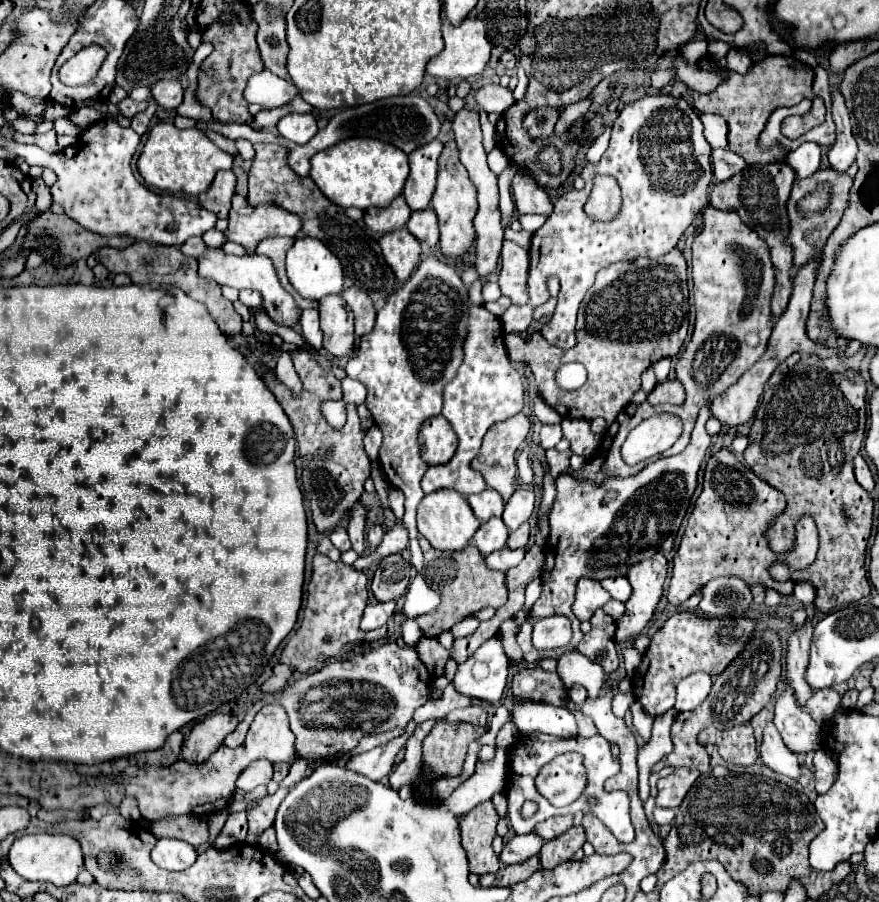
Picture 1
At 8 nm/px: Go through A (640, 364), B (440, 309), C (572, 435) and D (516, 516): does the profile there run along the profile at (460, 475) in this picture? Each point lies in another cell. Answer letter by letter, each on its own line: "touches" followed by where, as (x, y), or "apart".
A: touches (507, 351)
B: touches (460, 364)
C: apart
D: apart

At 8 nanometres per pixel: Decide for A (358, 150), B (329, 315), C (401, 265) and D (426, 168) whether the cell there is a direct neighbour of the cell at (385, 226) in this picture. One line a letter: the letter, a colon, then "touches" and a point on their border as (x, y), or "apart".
A: touches (383, 208)
B: apart
C: touches (391, 232)
D: touches (406, 202)

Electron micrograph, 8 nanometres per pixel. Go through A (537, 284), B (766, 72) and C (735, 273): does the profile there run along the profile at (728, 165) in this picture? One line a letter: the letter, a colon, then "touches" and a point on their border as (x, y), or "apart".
A: touches (711, 165)
B: touches (737, 154)
C: apart

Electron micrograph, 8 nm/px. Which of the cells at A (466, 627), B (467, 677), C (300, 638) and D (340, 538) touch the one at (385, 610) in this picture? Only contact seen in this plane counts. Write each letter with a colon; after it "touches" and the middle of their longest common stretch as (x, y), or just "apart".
A: apart
B: apart
C: touches (372, 629)
D: apart

